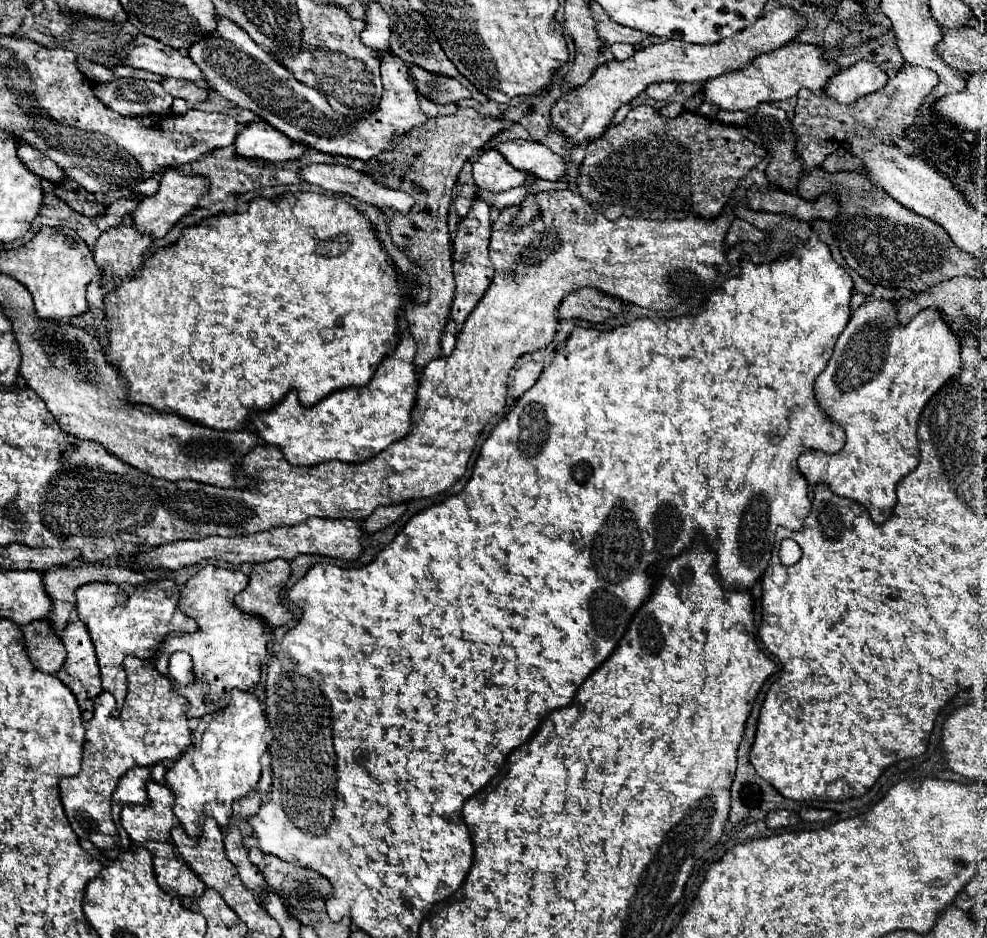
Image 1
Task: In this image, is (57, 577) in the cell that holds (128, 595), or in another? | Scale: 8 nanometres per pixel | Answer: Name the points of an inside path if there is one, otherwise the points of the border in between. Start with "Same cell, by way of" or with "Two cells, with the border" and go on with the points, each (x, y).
Two cells, with the border (75, 618), (75, 605), (77, 602), (75, 593), (80, 586), (91, 583), (144, 585), (147, 581)

